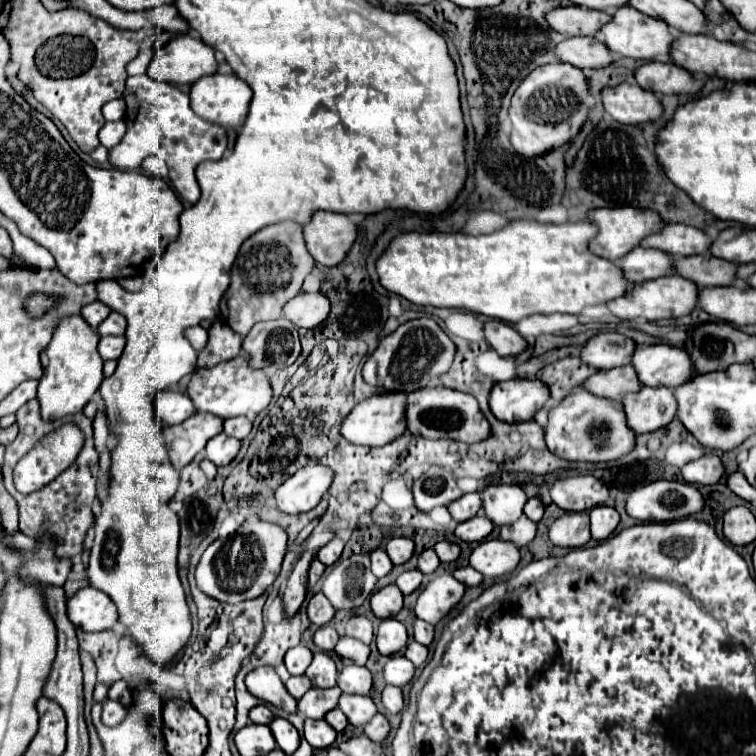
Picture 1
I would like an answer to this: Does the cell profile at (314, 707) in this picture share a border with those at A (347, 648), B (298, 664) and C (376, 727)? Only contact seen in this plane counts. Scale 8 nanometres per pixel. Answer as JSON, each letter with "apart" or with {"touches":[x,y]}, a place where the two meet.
{"A":"apart","B":"apart","C":"apart"}

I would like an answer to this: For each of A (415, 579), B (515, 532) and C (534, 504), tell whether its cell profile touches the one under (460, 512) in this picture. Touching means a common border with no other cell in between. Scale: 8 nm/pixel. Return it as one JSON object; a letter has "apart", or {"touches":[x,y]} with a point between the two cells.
{"A":"apart","B":"apart","C":"apart"}

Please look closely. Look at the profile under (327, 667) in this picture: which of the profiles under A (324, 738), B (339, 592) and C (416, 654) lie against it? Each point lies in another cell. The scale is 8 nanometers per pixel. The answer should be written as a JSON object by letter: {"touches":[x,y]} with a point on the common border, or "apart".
{"A":"apart","B":"apart","C":"apart"}

